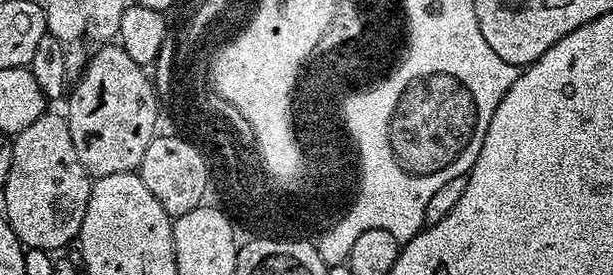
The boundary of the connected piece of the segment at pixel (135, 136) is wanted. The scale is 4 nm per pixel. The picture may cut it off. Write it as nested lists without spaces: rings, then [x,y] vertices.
[[[118,44],[100,45],[87,59],[83,73],[70,87],[66,102],[65,117],[69,124],[69,136],[73,136],[73,148],[77,148],[77,160],[81,160],[92,179],[138,171],[145,148],[149,148],[157,136],[155,125],[159,122],[159,114],[161,116],[161,103],[152,75],[138,66],[127,50]]]

